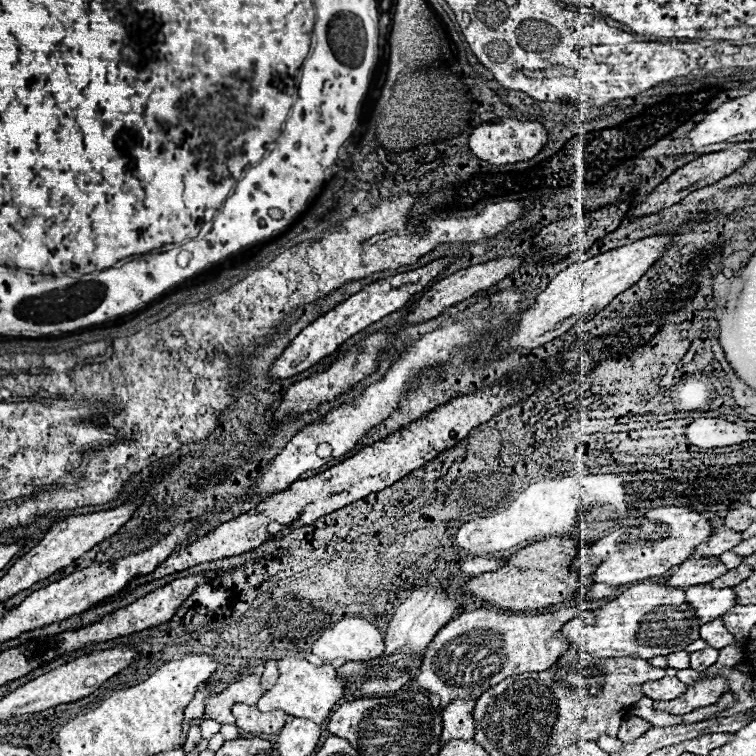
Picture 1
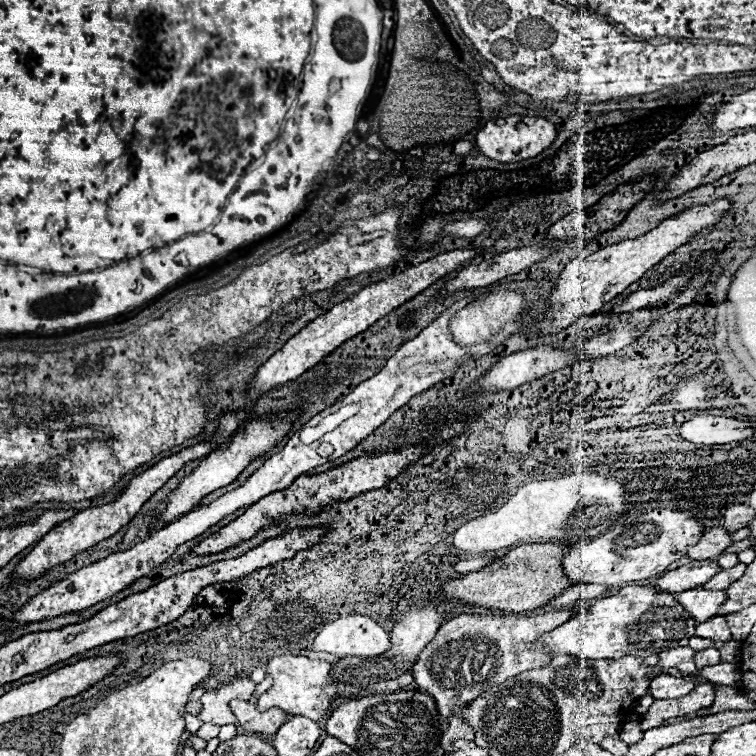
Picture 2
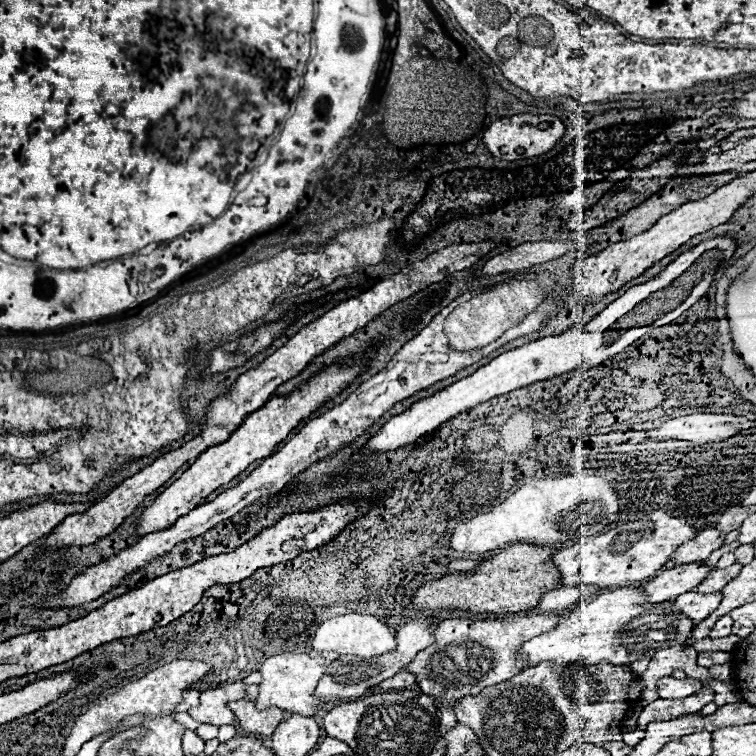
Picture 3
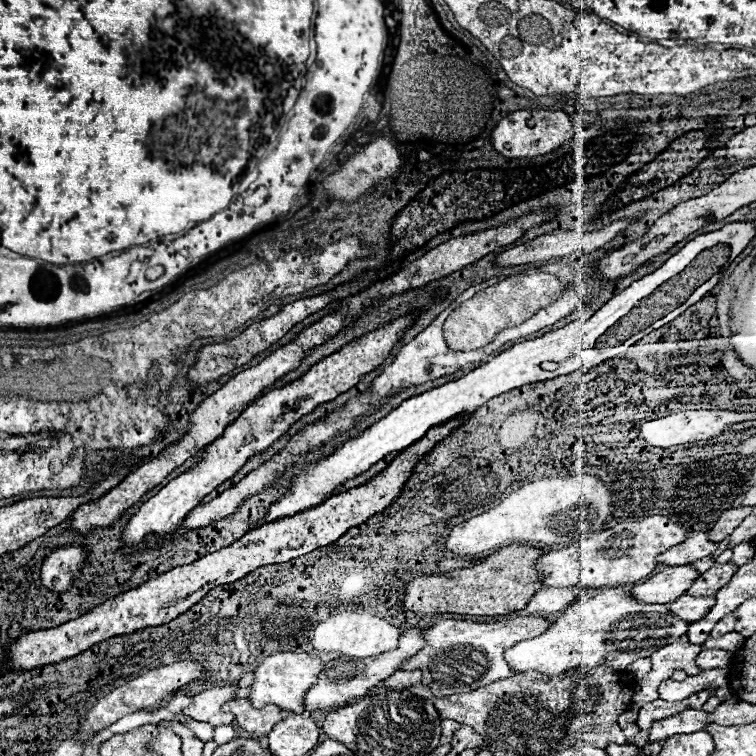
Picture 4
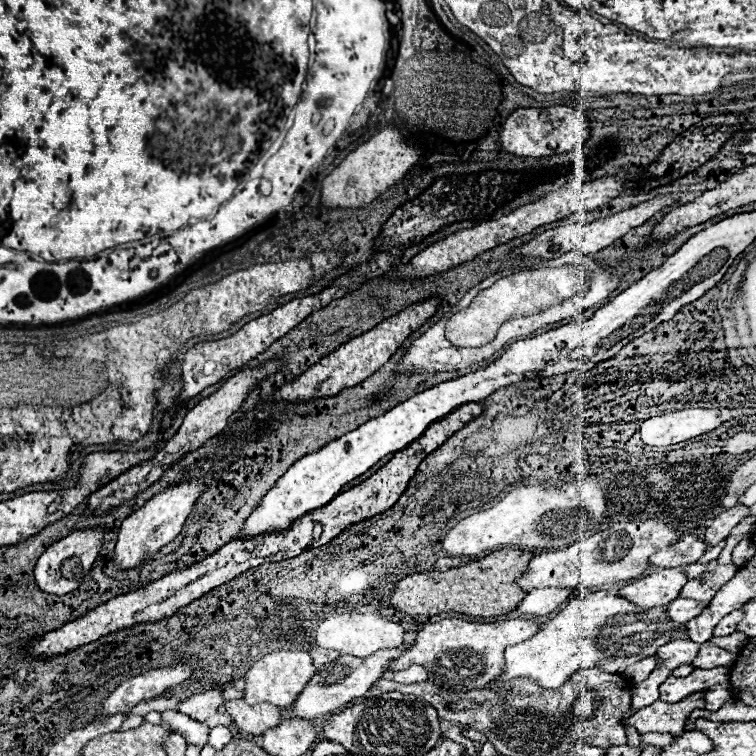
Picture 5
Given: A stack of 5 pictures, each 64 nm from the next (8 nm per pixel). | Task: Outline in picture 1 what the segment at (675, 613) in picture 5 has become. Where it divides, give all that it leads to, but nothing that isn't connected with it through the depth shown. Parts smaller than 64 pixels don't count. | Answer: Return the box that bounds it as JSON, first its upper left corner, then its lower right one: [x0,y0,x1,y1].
[684,584,736,624]

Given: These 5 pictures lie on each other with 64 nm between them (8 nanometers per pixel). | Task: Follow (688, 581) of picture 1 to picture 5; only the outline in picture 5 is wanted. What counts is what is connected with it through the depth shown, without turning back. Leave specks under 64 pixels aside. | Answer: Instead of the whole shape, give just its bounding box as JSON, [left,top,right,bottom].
[618,570,688,608]

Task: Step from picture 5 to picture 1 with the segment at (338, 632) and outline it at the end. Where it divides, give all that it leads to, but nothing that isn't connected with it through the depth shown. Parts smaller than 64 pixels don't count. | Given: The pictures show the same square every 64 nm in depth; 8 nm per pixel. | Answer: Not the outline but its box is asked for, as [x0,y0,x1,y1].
[312,616,384,660]

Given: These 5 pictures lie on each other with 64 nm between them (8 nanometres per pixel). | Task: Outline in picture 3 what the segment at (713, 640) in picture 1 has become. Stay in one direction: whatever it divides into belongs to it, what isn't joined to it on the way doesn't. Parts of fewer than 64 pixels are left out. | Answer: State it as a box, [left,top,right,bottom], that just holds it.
[710,618,732,638]

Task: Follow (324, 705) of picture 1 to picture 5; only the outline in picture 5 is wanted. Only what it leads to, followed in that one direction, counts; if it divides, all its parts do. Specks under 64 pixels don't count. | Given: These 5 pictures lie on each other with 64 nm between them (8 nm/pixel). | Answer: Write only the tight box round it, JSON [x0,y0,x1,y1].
[244,650,316,708]

